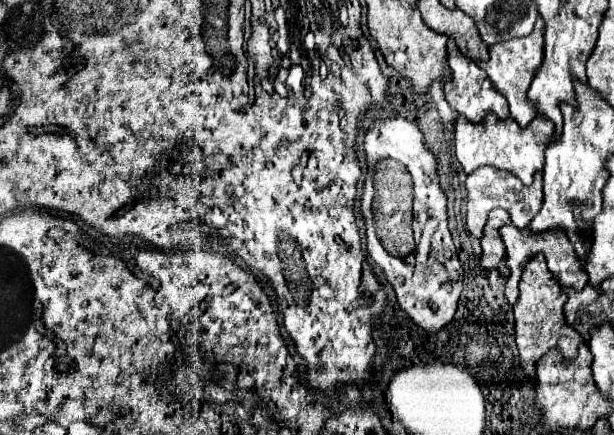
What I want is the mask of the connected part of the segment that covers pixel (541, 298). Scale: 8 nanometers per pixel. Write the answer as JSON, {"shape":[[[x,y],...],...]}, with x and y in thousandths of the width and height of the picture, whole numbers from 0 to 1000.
{"shape":[[[878,582],[871,586],[849,632],[849,683],[845,697],[839,697],[839,789],[845,802],[845,844],[858,867],[871,867],[871,834],[894,807],[907,802],[920,821],[920,830],[930,830],[940,821],[940,798],[950,789],[950,775],[930,756],[920,743],[917,729],[917,701],[923,692],[923,678],[917,674],[917,660],[907,651],[907,641],[894,628],[888,609],[888,591]]]}

